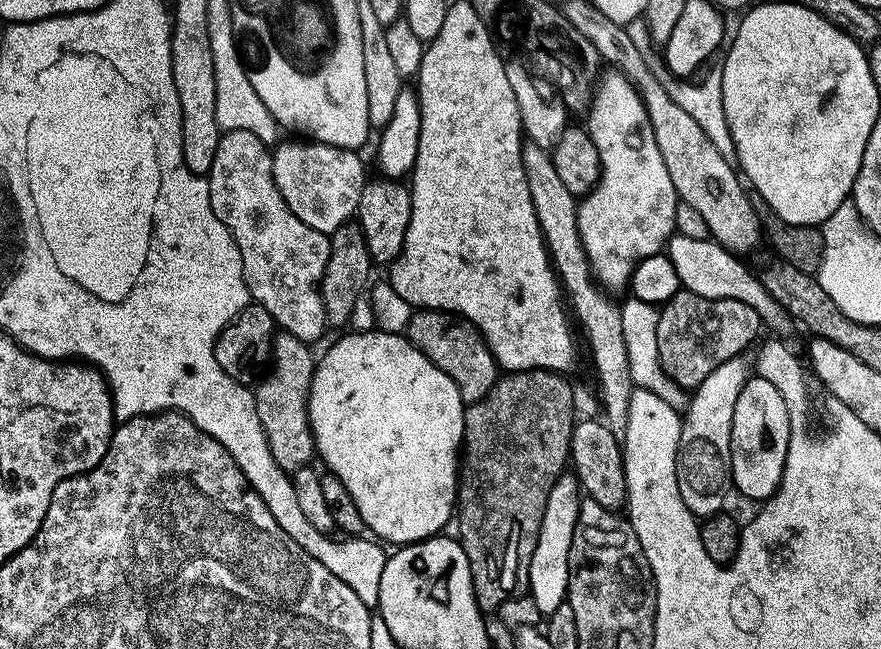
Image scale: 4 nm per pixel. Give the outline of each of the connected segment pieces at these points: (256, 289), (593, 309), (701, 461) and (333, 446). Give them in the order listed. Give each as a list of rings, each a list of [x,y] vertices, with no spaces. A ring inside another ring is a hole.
[[[226,132],[220,137],[220,145],[218,146],[218,155],[214,157],[214,166],[212,173],[206,178],[210,186],[210,202],[214,214],[218,214],[218,218],[222,222],[222,226],[226,226],[226,230],[230,230],[230,234],[234,238],[234,242],[238,246],[238,250],[244,259],[244,277],[248,283],[248,291],[251,299],[255,301],[259,307],[268,311],[269,317],[273,321],[276,320],[281,324],[283,331],[289,336],[298,338],[304,344],[309,346],[315,345],[315,340],[320,340],[324,336],[324,332],[329,331],[328,319],[326,318],[326,310],[324,309],[324,299],[320,296],[320,285],[324,282],[324,271],[330,262],[330,254],[332,253],[332,242],[329,237],[322,235],[321,232],[310,230],[310,226],[306,226],[306,222],[302,222],[290,210],[290,206],[282,198],[282,194],[278,190],[278,186],[274,182],[274,162],[272,161],[273,153],[270,151],[269,145],[264,144],[258,138],[254,138],[254,134],[246,134],[245,132]]]
[[[525,143],[523,166],[527,181],[530,182],[531,200],[538,214],[540,229],[543,230],[553,268],[566,293],[575,321],[577,318],[588,336],[602,390],[602,402],[606,410],[604,422],[610,434],[613,434],[615,440],[623,446],[629,426],[630,398],[633,397],[636,387],[632,378],[628,348],[626,348],[622,309],[618,302],[617,304],[610,302],[611,297],[597,284],[592,270],[592,261],[581,241],[578,226],[579,201],[563,185],[551,155],[537,144]]]
[[[737,358],[726,362],[718,370],[714,370],[714,374],[710,374],[710,378],[706,378],[706,382],[702,382],[700,387],[695,389],[682,416],[684,429],[676,463],[676,477],[678,478],[678,490],[682,494],[682,502],[687,506],[688,511],[697,518],[718,516],[725,511],[724,503],[728,500],[728,488],[730,492],[732,479],[734,406],[738,406],[738,394],[742,394],[742,390],[754,376],[753,369],[746,361],[747,359]]]
[[[383,330],[368,332],[365,336],[348,336],[340,340],[316,365],[312,393],[308,403],[308,413],[312,423],[312,433],[316,439],[316,451],[319,459],[324,459],[324,464],[331,475],[337,476],[350,490],[354,502],[364,519],[364,527],[373,537],[381,541],[389,540],[395,546],[419,544],[422,540],[431,540],[439,537],[440,532],[448,523],[453,523],[454,513],[458,508],[458,477],[462,471],[462,445],[464,443],[464,414],[466,405],[460,387],[454,381],[442,374],[434,362],[430,362],[419,350],[408,343],[403,335],[393,334]]]

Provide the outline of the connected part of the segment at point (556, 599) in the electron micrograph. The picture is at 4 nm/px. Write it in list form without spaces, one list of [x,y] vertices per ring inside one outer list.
[[[565,474],[554,486],[550,502],[546,506],[546,518],[542,518],[542,530],[538,546],[534,550],[532,565],[526,577],[526,584],[532,587],[530,598],[538,606],[541,617],[551,618],[568,599],[568,583],[572,567],[570,550],[574,546],[574,534],[580,517],[582,489],[575,475]]]

